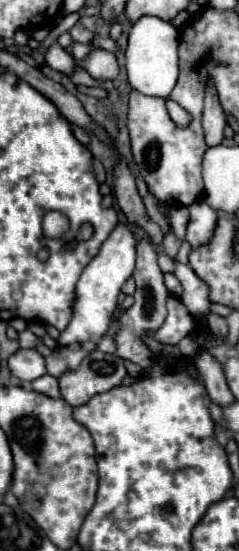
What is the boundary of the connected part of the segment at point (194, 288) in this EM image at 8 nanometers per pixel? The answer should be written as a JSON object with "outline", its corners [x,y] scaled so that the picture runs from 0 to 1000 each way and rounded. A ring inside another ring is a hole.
{"outline":[[[736,475],[728,501],[753,508],[753,515],[770,523],[753,544],[787,559],[787,566],[803,574],[854,574],[854,570],[870,570],[870,559],[879,559],[870,519],[812,497],[812,490],[787,479]]]}

